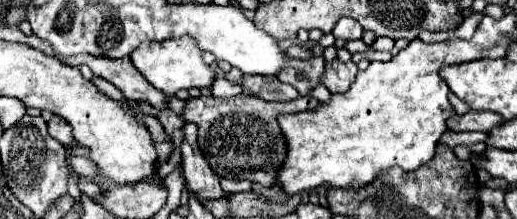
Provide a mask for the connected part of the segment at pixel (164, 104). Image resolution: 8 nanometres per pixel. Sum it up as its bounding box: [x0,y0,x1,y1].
[66,55,168,109]

